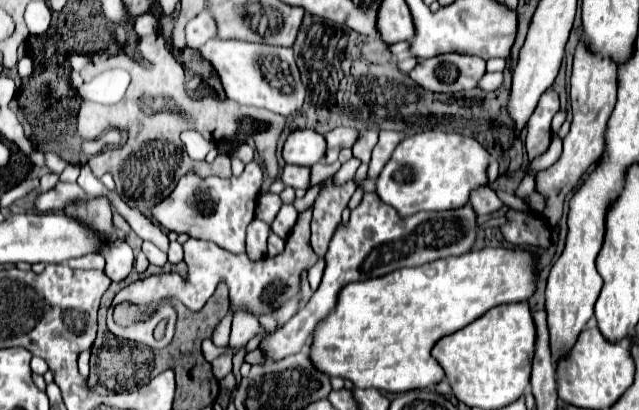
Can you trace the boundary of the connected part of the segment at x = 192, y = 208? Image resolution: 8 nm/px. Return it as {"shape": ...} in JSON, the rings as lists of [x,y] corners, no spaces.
{"shape":[[[251,161],[239,177],[201,179],[193,173],[179,179],[175,191],[153,207],[151,215],[157,223],[175,233],[189,233],[195,239],[213,241],[231,253],[245,253],[245,227],[254,219],[254,211],[263,189],[263,165]]]}

